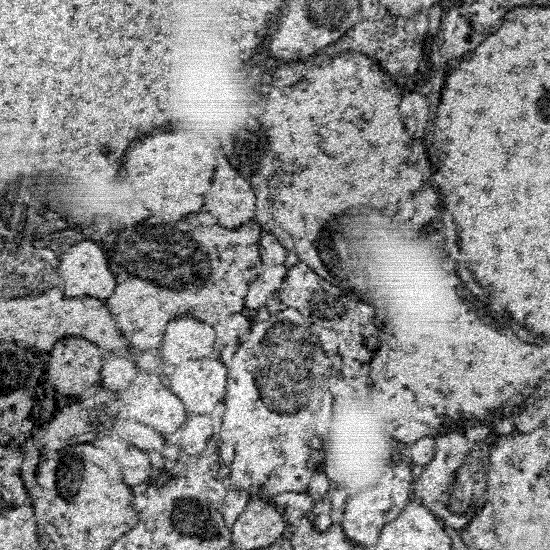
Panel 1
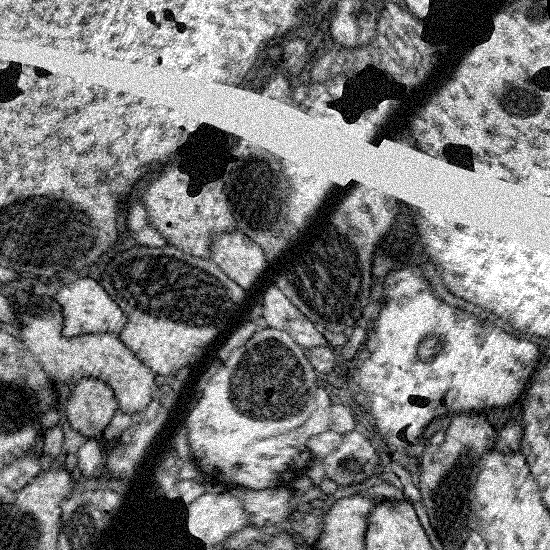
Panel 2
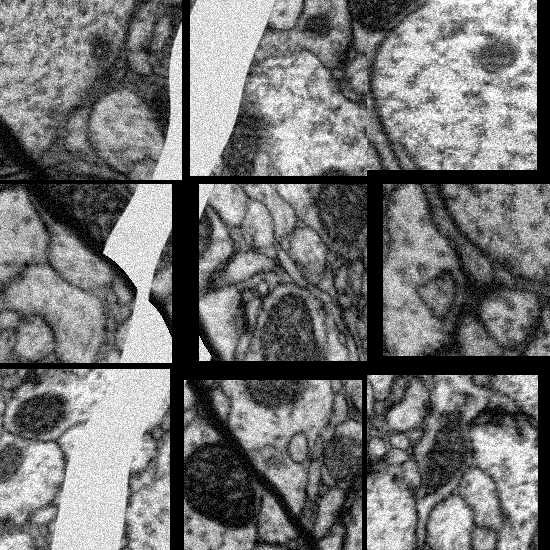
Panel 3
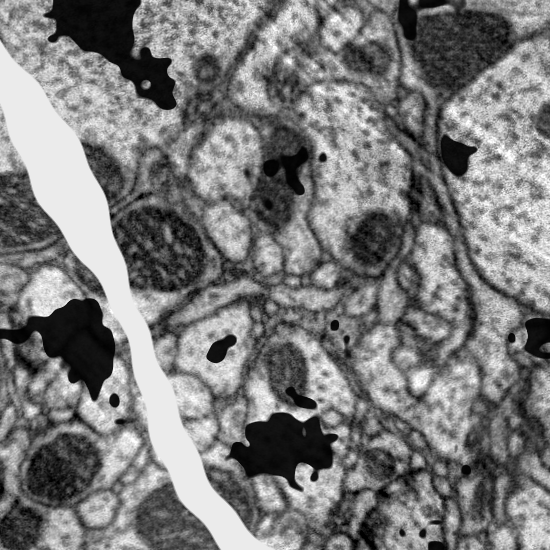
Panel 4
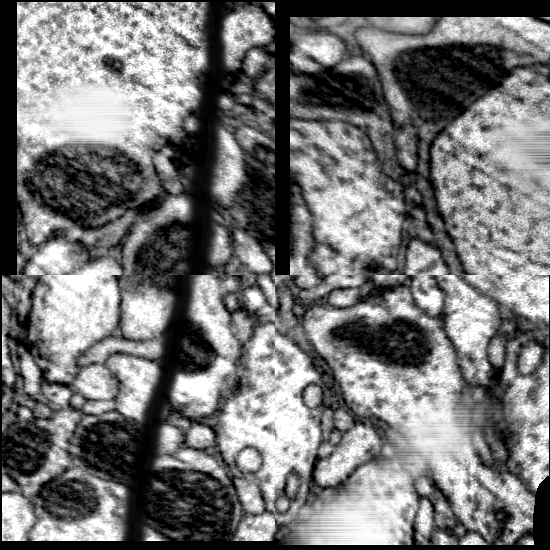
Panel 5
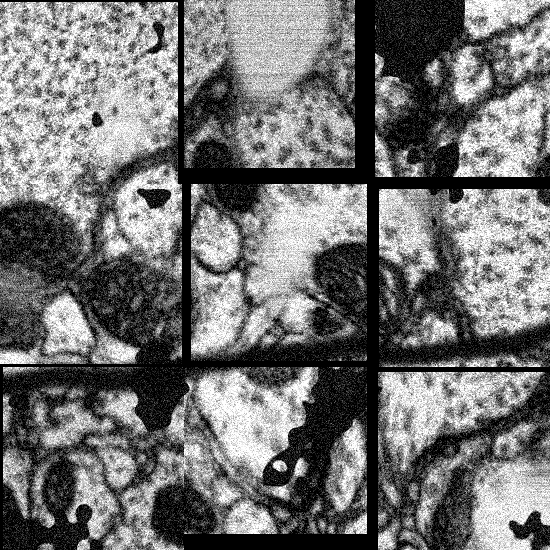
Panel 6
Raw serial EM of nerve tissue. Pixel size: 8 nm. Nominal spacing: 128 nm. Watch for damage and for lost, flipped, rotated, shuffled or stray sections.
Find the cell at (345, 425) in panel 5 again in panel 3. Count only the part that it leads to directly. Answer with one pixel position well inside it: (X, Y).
(340, 410)

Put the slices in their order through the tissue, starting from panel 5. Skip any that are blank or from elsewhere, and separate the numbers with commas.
5, 4, 3, 2, 6, 1

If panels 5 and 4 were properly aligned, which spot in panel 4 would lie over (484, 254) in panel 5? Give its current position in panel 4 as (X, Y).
(487, 232)

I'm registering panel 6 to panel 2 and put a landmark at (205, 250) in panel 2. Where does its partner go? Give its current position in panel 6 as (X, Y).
(170, 247)

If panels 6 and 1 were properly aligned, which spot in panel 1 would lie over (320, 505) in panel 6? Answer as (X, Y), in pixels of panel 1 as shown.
(318, 489)

